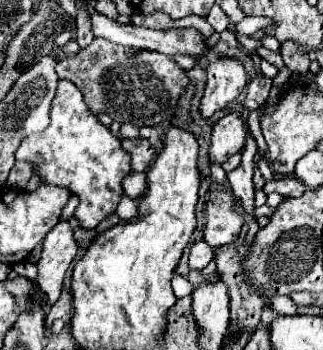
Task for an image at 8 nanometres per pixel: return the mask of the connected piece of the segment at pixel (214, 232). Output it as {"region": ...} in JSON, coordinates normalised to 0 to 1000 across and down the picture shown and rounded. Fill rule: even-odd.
{"region":[[[650,526],[650,577],[638,589],[644,634],[632,651],[632,686],[650,703],[712,697],[737,680],[749,651],[749,617],[718,600],[718,543],[712,531],[669,537]]]}

